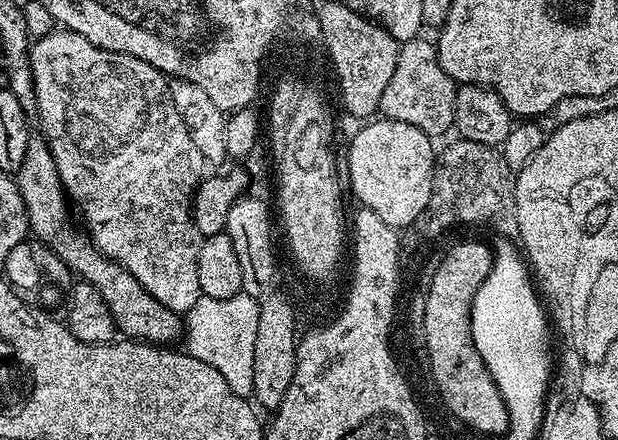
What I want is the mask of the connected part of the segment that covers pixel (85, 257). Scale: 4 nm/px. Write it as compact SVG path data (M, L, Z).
M33 136L29 140L25 160L17 171L17 181L21 200L25 204L30 233L47 245L47 249L52 250L65 263L72 275L93 284L93 288L101 292L101 300L105 300L118 333L124 339L152 344L171 344L178 334L180 337L180 315L165 308L165 304L153 300L153 296L149 296L149 292L145 292L145 288L141 288L141 284L133 280L133 276L124 266L119 266L112 258L105 257L90 237L78 225L75 227L71 223L72 211L69 209L68 196L59 179L51 149L42 137Z

